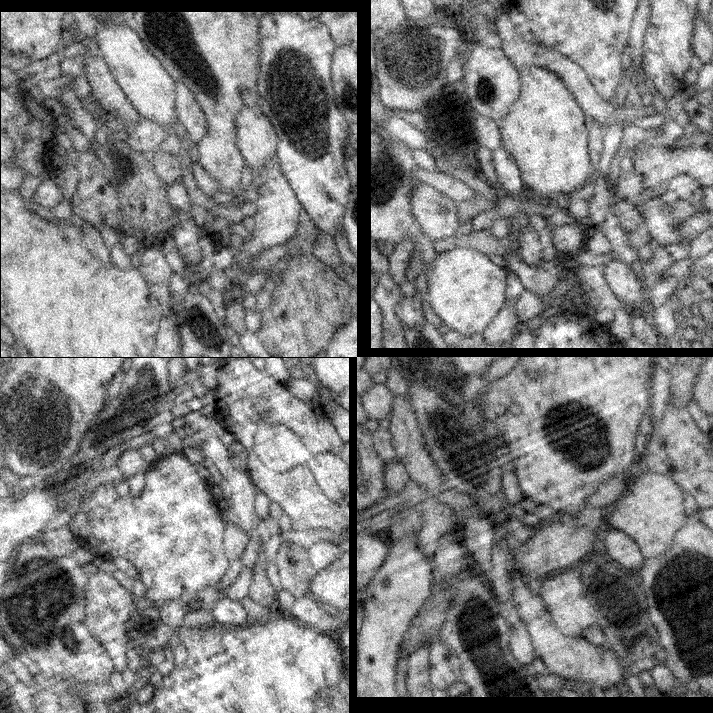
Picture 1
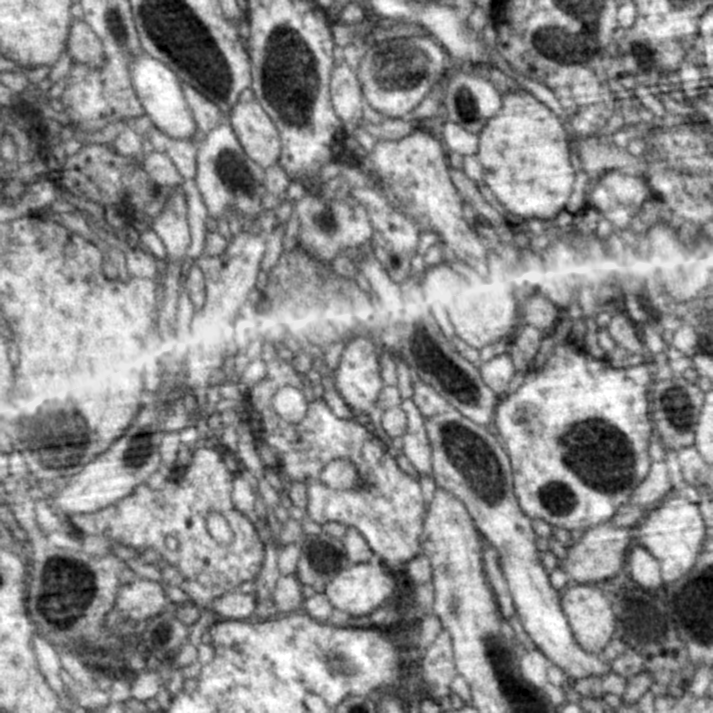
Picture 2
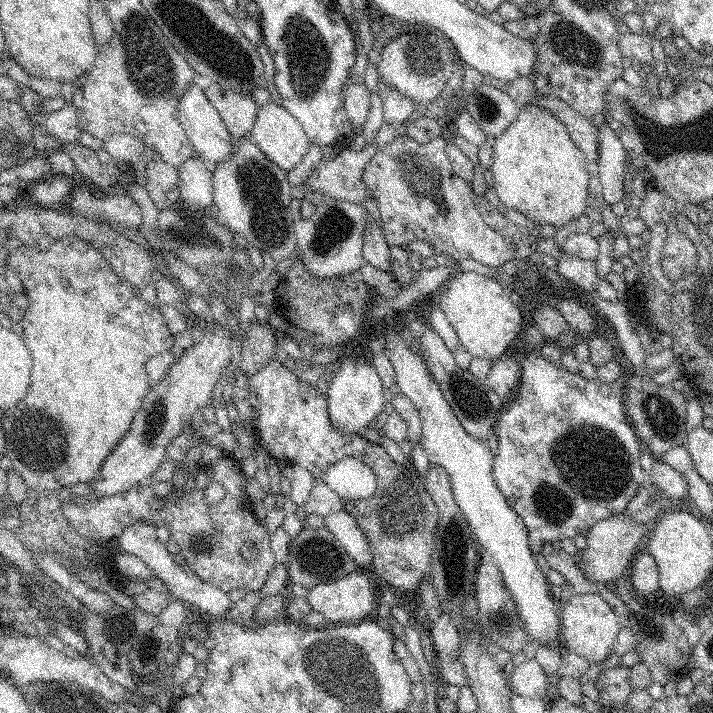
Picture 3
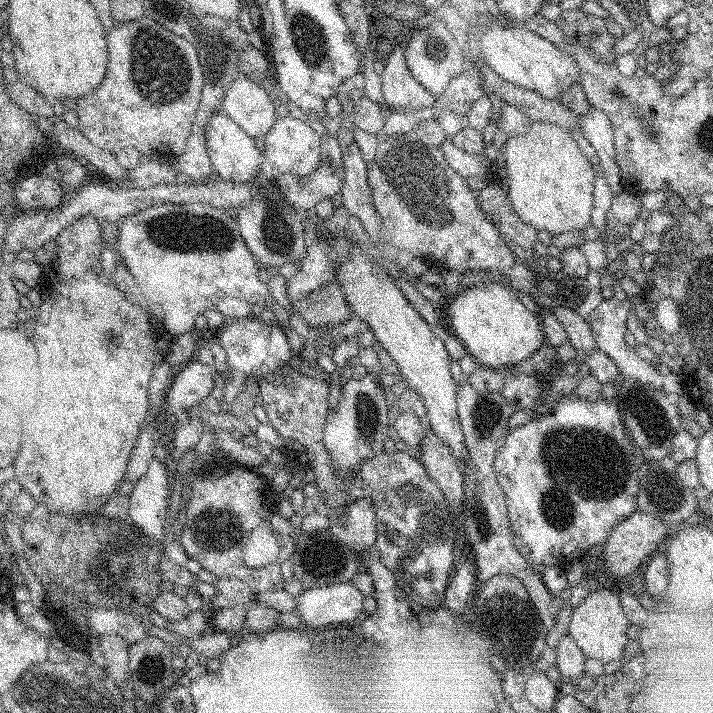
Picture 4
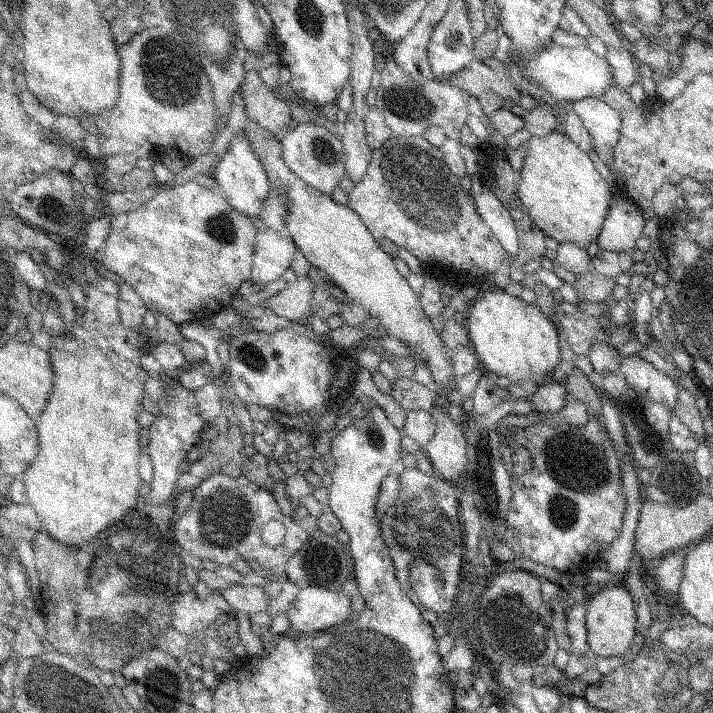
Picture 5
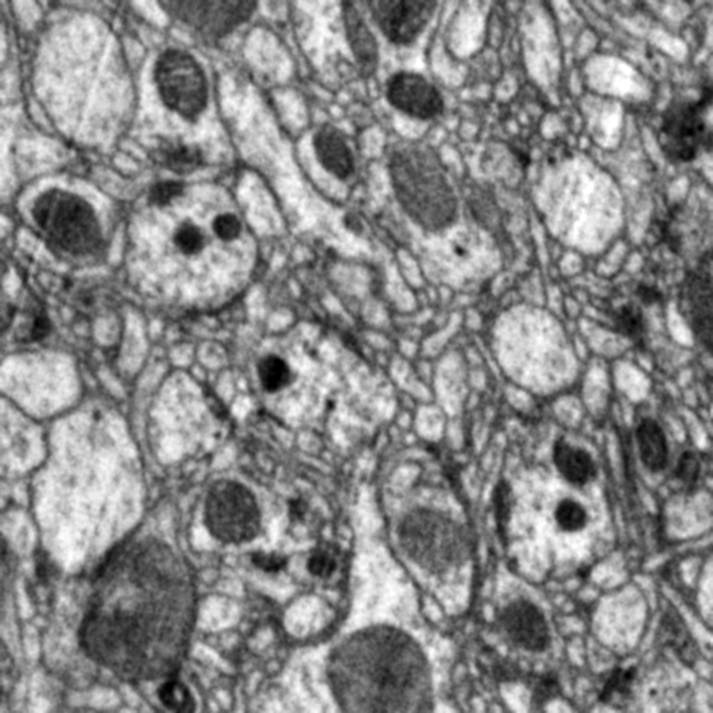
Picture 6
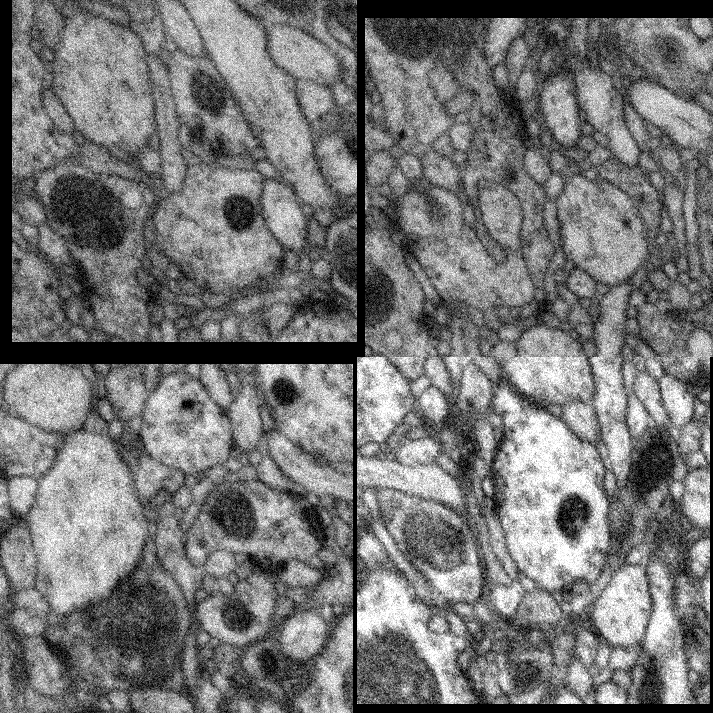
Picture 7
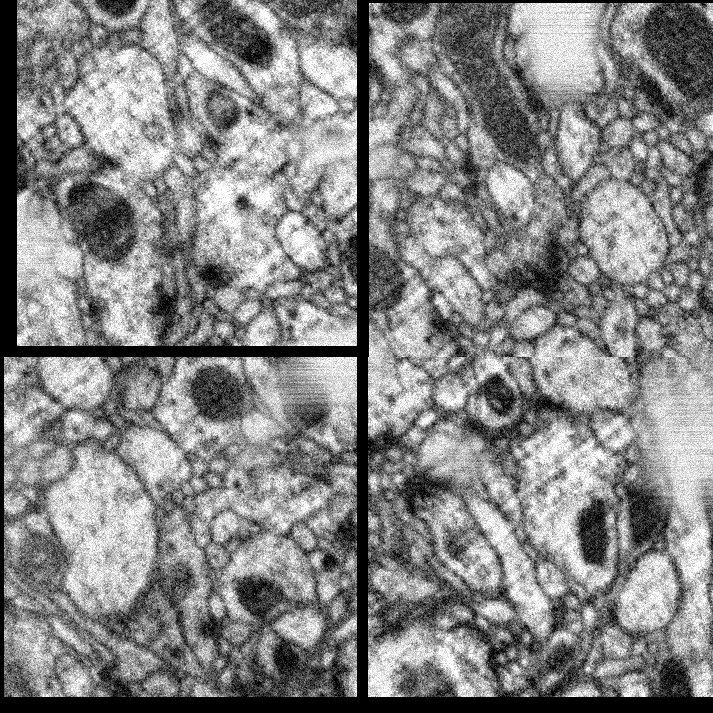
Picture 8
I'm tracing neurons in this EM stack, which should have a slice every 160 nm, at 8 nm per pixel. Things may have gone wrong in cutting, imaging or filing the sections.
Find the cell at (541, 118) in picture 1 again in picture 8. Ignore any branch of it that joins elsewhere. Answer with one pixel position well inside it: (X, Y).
(618, 226)

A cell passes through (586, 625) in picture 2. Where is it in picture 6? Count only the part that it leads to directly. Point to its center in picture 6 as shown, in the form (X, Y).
(619, 619)

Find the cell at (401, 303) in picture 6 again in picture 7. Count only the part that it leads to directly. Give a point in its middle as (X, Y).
(238, 42)

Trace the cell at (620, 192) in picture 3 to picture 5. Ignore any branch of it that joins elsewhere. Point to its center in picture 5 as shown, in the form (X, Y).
(604, 122)

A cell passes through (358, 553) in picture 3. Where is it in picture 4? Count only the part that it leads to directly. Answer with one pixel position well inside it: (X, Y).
(358, 528)

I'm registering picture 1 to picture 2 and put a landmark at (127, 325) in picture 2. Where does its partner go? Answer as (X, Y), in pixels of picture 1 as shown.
(136, 332)

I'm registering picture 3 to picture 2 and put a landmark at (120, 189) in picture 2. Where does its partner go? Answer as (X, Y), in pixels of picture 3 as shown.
(130, 186)

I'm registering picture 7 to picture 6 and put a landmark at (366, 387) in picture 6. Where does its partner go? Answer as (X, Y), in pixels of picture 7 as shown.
(362, 377)

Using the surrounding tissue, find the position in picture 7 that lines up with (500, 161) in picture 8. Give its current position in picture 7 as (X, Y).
(496, 176)

